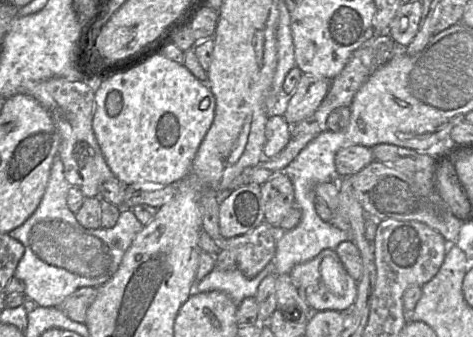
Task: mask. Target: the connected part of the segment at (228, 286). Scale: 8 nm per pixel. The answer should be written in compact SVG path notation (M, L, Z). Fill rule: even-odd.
M272 261L254 278L245 277L237 268L227 271L214 268L202 280L196 282L194 292L221 291L238 306L243 299L255 297L261 281L275 271L276 267Z

